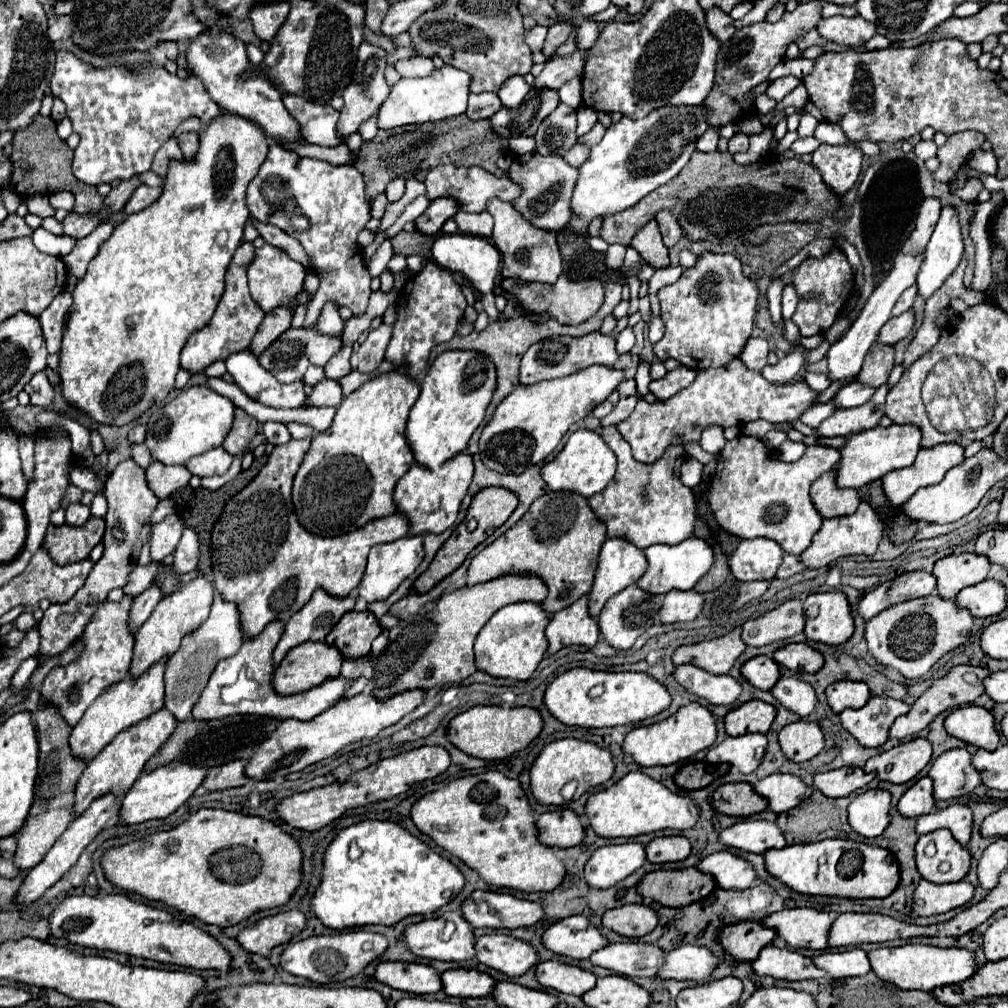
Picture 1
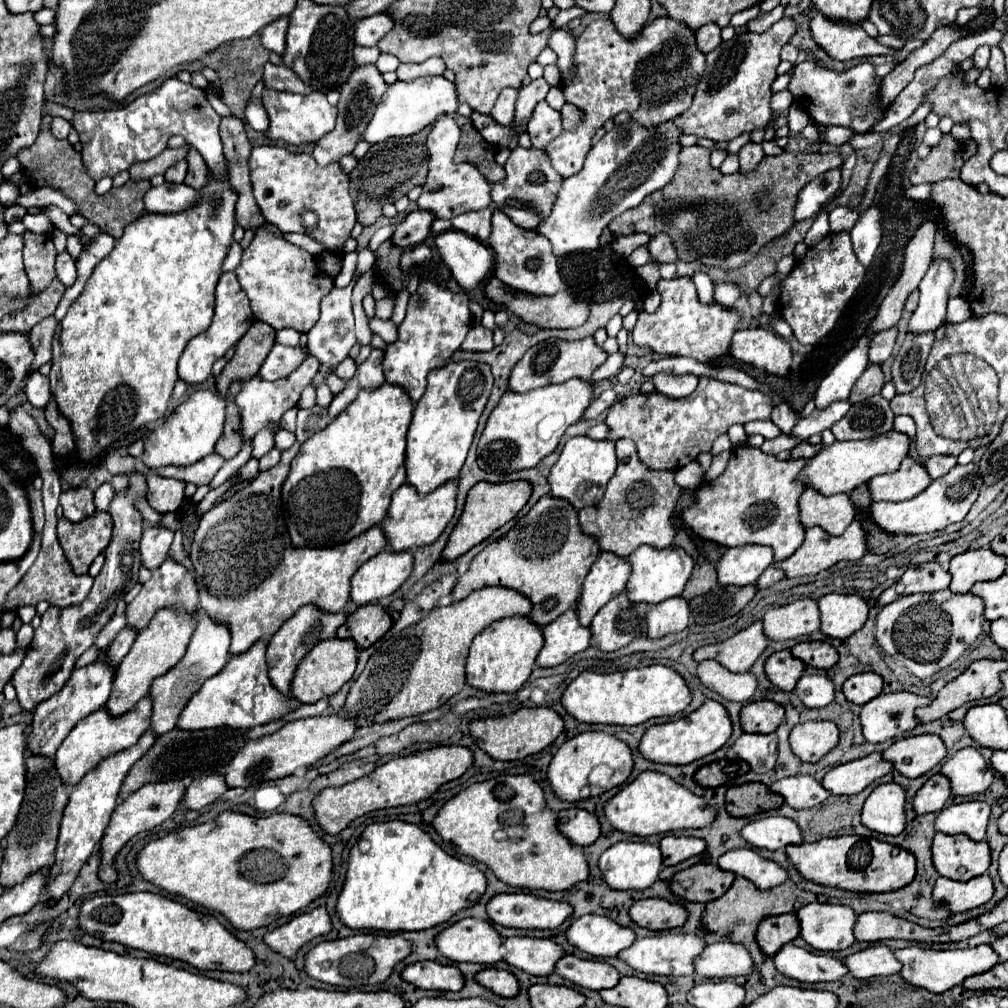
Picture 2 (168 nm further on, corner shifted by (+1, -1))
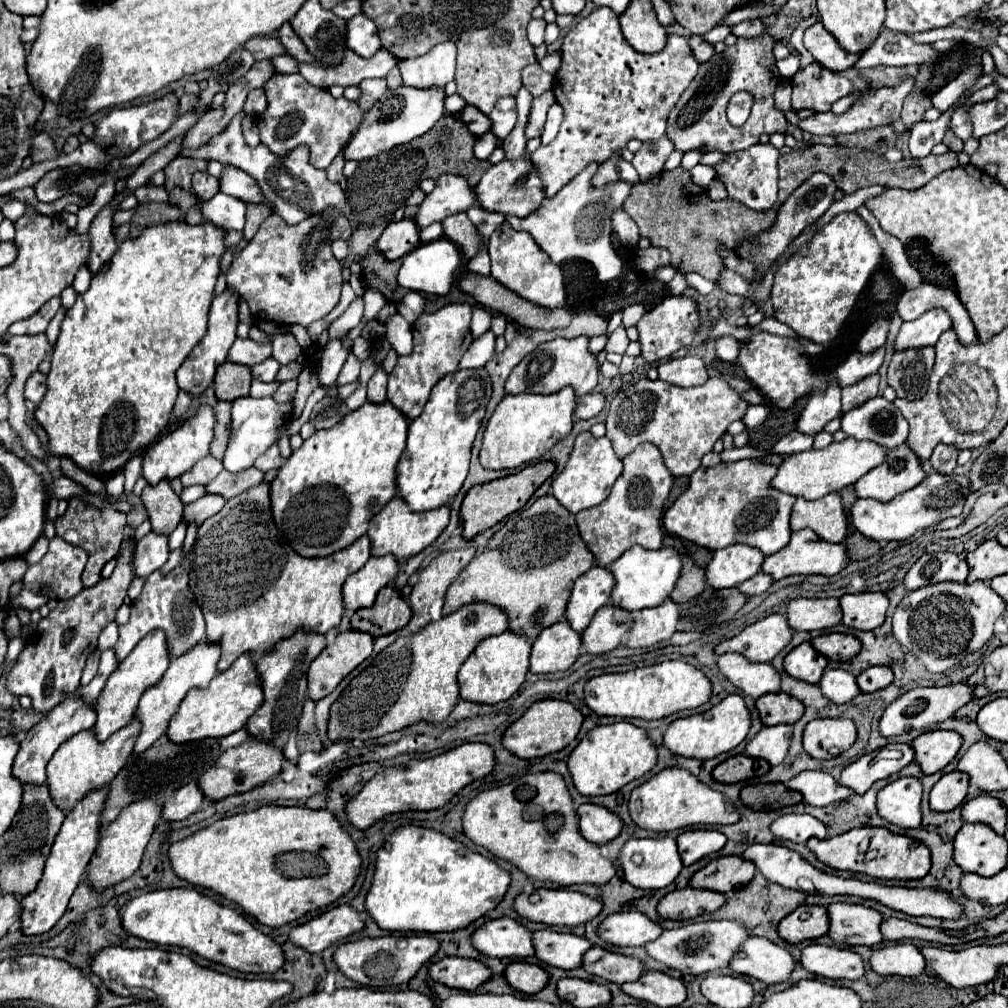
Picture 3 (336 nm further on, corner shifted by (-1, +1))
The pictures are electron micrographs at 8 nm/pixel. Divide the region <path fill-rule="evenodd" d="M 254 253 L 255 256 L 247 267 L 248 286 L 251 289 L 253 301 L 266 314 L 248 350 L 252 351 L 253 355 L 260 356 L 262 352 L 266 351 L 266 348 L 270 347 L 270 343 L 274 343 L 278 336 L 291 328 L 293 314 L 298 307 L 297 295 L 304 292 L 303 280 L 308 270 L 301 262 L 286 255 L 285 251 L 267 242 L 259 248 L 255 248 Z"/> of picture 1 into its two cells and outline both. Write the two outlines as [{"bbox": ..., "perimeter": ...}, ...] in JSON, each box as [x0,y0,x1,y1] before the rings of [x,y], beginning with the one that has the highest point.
[{"bbox":[247,242,308,314],"perimeter":[[[267,242],[255,248],[254,253],[255,256],[247,267],[248,286],[251,289],[253,301],[262,308],[264,313],[270,313],[276,307],[288,307],[294,314],[298,307],[297,295],[304,292],[303,280],[308,270],[301,262],[286,255],[285,251]]]},{"bbox":[248,307,293,355],"perimeter":[[[276,307],[270,313],[266,313],[248,350],[252,351],[253,355],[262,355],[262,352],[270,347],[270,343],[274,343],[278,336],[291,328],[293,316],[288,307]]]}]

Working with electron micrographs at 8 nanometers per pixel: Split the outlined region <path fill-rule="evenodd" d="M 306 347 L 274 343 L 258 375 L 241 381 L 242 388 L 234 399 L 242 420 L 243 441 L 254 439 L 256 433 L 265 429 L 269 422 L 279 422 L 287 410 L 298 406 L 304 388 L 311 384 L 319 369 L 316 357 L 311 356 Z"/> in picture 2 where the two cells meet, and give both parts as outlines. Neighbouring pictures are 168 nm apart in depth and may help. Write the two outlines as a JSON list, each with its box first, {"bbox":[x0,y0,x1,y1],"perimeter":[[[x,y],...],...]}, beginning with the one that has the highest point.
[{"bbox":[258,343,311,381],"perimeter":[[[274,343],[265,362],[262,363],[258,375],[263,377],[263,380],[273,381],[292,374],[311,356],[306,347]]]},{"bbox":[234,356,319,441],"perimeter":[[[309,356],[300,368],[280,380],[263,380],[263,377],[257,375],[249,380],[241,381],[242,388],[234,399],[242,420],[243,441],[254,439],[256,433],[265,429],[269,422],[279,422],[287,410],[294,406],[297,407],[304,388],[311,384],[317,369],[319,369],[319,363],[317,363],[316,357]]]}]

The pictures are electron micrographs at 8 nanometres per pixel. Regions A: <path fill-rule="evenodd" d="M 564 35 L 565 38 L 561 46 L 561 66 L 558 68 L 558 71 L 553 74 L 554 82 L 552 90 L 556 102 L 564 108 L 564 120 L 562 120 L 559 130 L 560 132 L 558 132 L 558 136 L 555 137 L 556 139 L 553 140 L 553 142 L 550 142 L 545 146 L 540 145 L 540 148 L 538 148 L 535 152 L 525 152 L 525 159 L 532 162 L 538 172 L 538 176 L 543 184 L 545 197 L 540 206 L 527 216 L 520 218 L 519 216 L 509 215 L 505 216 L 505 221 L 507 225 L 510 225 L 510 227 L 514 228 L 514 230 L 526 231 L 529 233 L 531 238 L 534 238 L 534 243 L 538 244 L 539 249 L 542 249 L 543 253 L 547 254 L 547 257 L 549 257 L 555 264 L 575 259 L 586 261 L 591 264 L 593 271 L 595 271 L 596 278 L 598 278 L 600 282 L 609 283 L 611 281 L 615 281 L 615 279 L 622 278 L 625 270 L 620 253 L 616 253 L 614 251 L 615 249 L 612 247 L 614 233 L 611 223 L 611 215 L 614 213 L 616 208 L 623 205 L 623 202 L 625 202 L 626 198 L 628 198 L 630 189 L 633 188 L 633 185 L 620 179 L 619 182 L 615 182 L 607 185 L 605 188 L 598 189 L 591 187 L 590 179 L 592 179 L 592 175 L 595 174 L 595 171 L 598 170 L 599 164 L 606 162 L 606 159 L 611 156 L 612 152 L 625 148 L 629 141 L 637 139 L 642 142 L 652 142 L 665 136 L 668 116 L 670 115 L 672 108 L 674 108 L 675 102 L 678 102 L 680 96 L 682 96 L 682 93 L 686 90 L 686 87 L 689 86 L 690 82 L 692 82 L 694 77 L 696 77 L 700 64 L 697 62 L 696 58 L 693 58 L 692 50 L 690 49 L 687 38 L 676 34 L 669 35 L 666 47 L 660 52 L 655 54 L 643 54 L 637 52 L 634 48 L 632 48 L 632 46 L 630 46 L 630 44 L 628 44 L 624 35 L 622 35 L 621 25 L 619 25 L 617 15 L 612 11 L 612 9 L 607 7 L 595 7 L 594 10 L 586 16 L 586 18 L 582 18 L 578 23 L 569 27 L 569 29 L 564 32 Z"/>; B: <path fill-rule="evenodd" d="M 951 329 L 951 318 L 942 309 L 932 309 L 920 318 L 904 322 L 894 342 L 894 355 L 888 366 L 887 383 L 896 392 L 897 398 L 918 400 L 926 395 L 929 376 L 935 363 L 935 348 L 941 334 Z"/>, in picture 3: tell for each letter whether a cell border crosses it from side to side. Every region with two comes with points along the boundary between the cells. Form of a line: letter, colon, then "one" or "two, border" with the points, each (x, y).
A: two, border (598, 164), (593, 162), (587, 165), (552, 197), (544, 197)
B: two, border (932, 347), (903, 349), (895, 353)

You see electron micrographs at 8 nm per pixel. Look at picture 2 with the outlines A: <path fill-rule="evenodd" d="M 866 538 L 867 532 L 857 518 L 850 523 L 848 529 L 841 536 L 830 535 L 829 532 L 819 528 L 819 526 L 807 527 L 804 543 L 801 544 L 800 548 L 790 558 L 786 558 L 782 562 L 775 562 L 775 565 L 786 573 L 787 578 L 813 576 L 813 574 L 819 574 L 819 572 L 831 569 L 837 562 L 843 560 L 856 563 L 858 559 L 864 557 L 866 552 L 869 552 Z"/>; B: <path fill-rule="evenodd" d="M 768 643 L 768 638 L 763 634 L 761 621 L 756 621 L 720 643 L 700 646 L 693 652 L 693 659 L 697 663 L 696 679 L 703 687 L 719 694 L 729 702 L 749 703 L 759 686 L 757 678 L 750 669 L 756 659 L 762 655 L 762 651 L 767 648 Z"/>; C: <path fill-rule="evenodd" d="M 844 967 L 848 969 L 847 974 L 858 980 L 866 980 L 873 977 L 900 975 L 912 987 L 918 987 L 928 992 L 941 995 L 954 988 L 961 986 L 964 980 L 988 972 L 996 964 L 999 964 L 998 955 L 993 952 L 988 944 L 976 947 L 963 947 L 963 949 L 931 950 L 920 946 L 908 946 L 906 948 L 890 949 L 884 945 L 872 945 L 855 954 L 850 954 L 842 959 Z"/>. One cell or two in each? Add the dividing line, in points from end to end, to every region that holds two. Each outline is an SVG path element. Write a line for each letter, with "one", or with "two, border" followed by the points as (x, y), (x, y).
A: one
B: two, border (697, 663), (702, 659), (709, 658), (714, 659), (730, 671), (749, 671)
C: two, border (892, 950), (892, 955), (900, 963), (897, 974)

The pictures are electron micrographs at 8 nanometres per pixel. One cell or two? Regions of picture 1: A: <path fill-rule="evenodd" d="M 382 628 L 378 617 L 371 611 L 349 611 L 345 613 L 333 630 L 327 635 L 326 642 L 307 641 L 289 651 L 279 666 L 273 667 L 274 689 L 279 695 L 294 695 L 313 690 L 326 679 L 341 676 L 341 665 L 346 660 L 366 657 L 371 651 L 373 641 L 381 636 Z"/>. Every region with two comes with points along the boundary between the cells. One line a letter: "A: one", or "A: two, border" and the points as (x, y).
A: two, border (326, 641), (328, 644), (332, 644), (345, 658)

